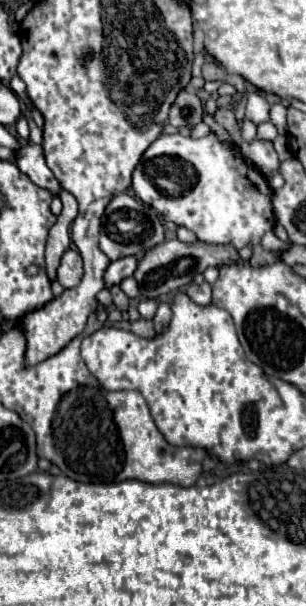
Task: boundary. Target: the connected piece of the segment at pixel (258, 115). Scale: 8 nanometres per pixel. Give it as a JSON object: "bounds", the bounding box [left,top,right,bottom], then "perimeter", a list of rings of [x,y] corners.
{"bounds":[245,92,269,124],"perimeter":[[[251,92],[245,106],[245,118],[253,124],[261,124],[269,120],[269,104],[261,92]]]}

